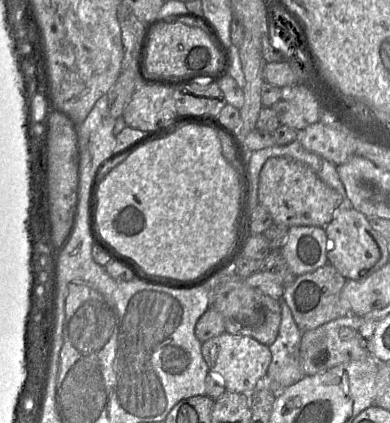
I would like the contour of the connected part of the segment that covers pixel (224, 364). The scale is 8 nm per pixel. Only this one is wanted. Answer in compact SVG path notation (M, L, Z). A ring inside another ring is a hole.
M227 332L202 343L202 355L210 373L215 373L223 382L227 392L251 393L266 379L272 360L269 346L242 335Z

